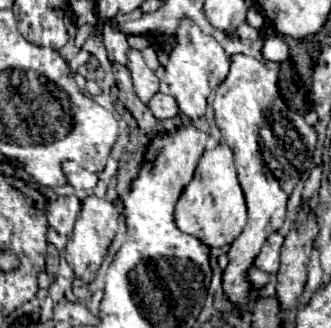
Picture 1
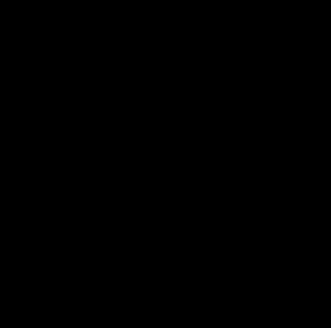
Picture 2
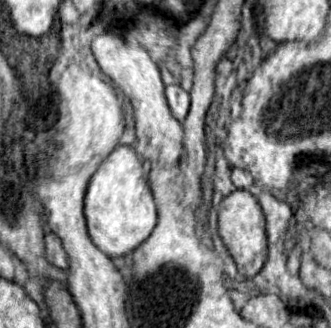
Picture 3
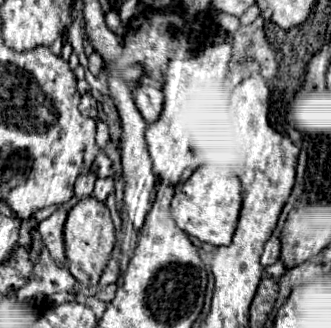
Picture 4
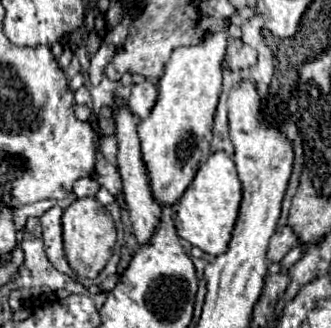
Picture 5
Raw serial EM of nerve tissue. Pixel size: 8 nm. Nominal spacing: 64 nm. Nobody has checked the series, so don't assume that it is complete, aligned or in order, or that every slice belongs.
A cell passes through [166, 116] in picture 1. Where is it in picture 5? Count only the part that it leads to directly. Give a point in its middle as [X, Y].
[141, 102]

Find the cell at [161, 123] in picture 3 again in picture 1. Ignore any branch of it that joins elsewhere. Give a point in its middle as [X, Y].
[199, 66]

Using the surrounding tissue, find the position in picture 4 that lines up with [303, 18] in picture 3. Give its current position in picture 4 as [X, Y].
[27, 21]

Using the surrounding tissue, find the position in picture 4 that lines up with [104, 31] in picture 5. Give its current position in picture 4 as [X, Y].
[100, 28]

